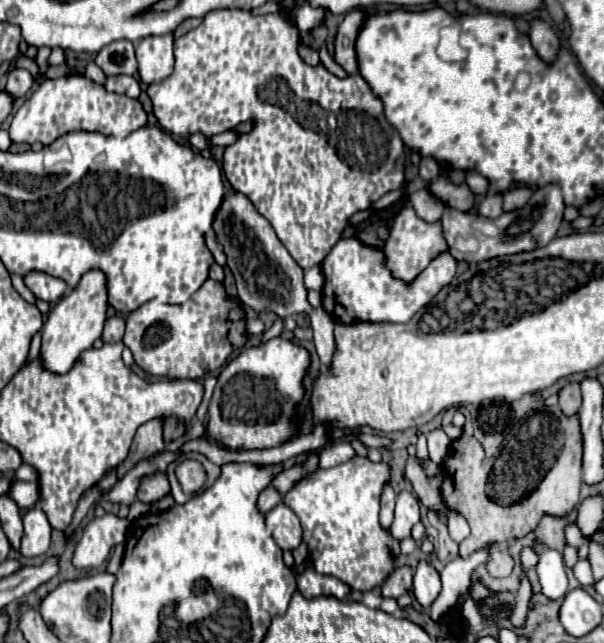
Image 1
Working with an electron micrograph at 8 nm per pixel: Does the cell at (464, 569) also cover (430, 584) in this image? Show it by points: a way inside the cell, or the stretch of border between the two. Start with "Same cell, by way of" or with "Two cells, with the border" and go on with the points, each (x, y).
Two cells, with the border (428, 611), (431, 607), (431, 604), (437, 599), (437, 596), (439, 596), (442, 588), (440, 570)

